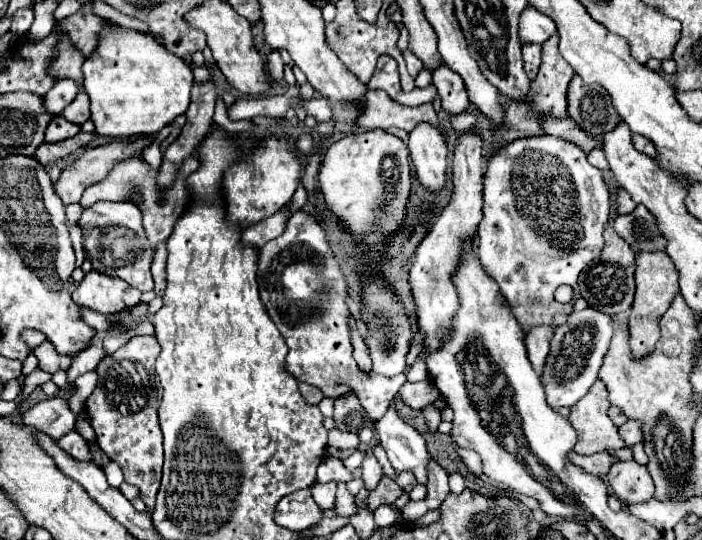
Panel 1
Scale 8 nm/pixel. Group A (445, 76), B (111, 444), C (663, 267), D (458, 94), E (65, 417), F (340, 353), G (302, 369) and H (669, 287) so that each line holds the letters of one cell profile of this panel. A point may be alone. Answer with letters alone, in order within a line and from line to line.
A D
B
C H
E
F G

